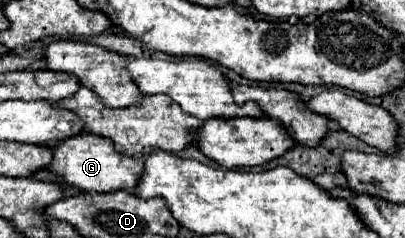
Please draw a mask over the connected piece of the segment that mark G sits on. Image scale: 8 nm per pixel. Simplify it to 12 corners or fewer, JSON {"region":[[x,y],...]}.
{"region":[[86,132],[48,144],[48,170],[84,192],[130,192],[144,158]]}

